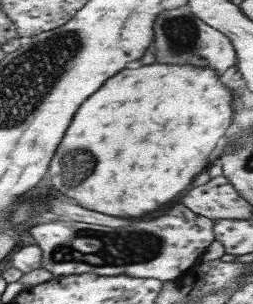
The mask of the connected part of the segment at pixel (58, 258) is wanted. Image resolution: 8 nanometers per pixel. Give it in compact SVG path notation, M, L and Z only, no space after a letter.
M172 205L160 217L132 219L132 227L114 229L76 221L52 221L34 225L30 235L36 246L42 249L40 267L53 276L93 273L173 282L198 261L207 246L215 240L212 227L211 219L194 215L184 205Z

